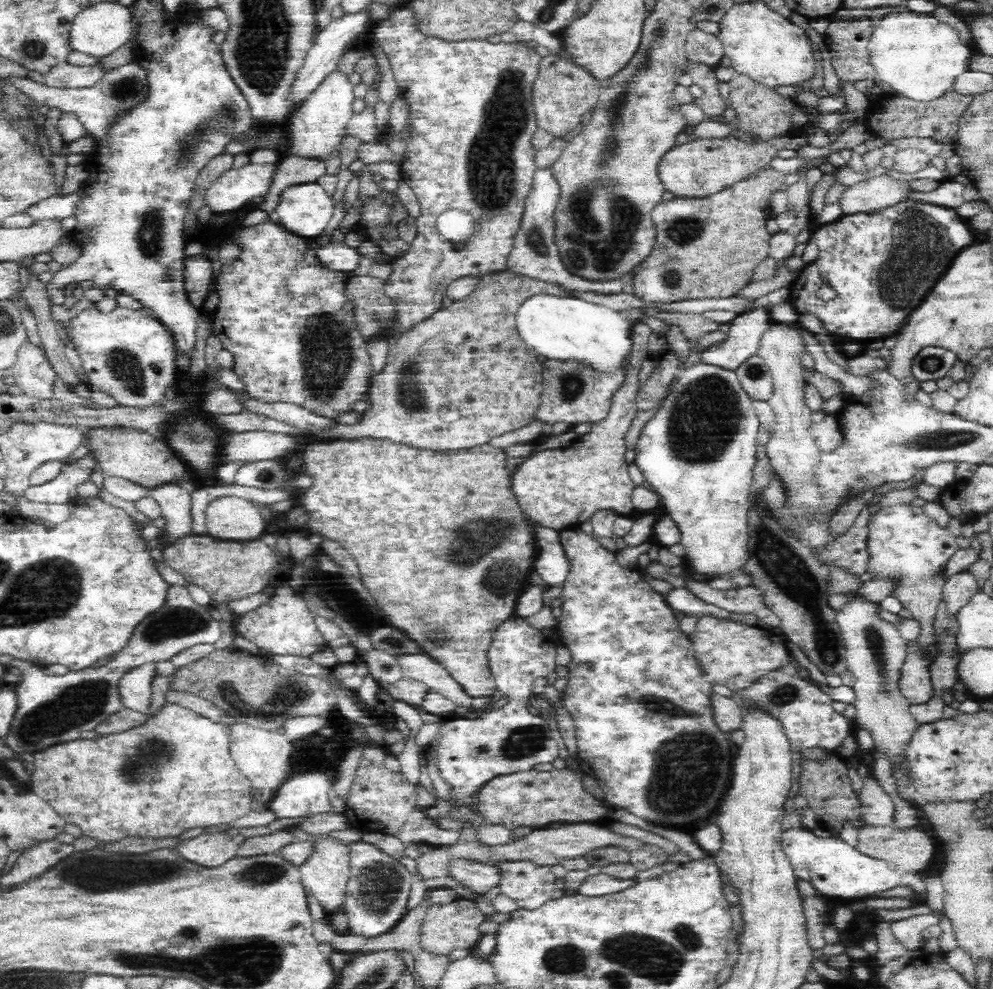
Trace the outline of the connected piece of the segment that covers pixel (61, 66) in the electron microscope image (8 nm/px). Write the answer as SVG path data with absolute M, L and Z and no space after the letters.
M60 61L54 68L40 74L45 86L54 89L86 89L95 86L103 75L99 65L76 66L68 61Z

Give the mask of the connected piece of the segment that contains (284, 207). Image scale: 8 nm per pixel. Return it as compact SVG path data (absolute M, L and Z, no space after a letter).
M317 183L302 184L284 192L273 220L296 236L316 238L330 229L333 213L333 197Z

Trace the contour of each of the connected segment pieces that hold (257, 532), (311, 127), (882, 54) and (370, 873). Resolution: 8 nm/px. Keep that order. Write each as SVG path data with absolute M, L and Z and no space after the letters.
M234 493L216 495L208 501L203 513L207 534L217 539L254 540L265 532L267 524L258 505Z
M334 72L312 95L298 104L299 108L289 122L293 137L289 149L290 157L324 164L328 164L334 158L342 139L347 136L346 126L353 116L352 102L355 98L352 88L347 76L340 77L340 74Z
M916 12L888 14L877 20L868 48L876 80L889 84L896 96L904 96L918 103L933 102L945 96L957 79L968 71L968 64L976 53L971 43L960 41L957 32L948 23L938 21L932 14Z
M360 842L351 845L349 877L343 888L343 903L340 906L348 917L346 932L361 938L380 938L396 928L409 911L412 874L398 858L392 857L374 844Z

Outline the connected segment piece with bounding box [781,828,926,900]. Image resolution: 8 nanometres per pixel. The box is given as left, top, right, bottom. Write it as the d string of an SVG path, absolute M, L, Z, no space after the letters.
M800 828L784 832L781 841L781 847L789 858L797 878L810 881L824 898L859 900L873 897L883 890L892 890L896 886L908 886L914 893L926 891L922 879L923 872L920 874L921 871L902 870L890 861L860 852L842 839L829 836L816 837L811 831Z

